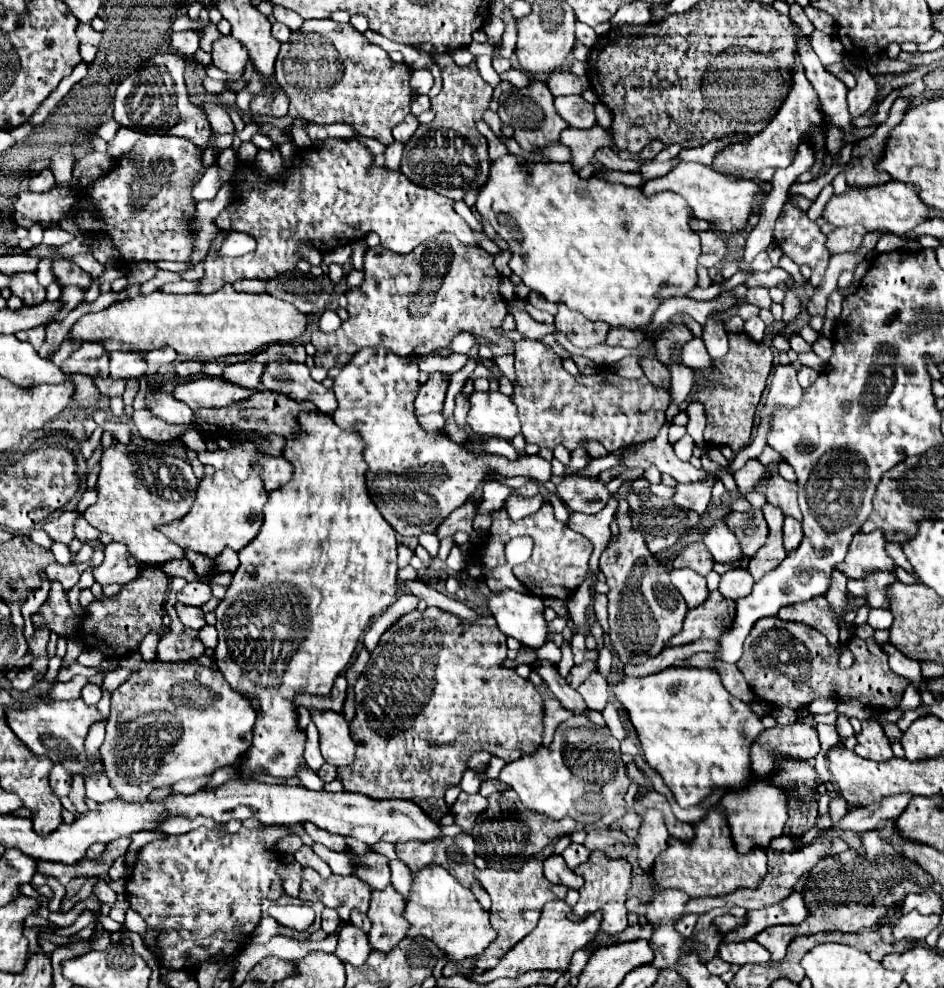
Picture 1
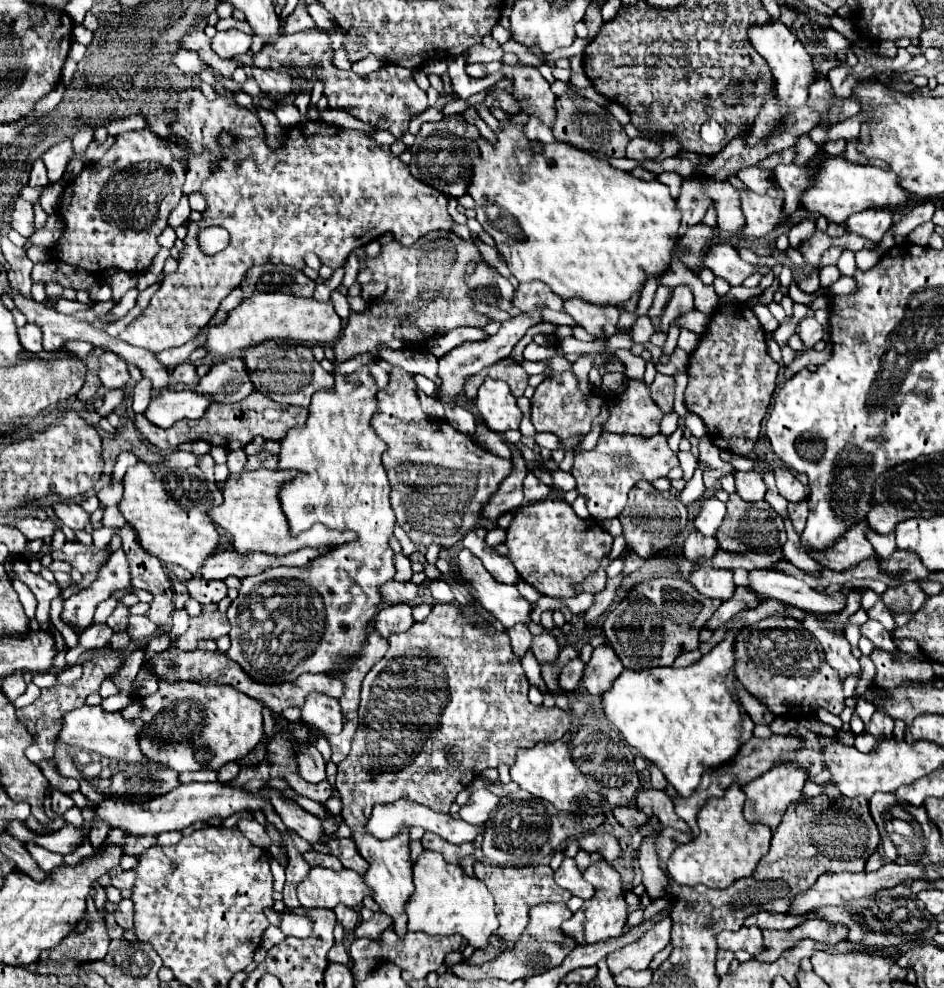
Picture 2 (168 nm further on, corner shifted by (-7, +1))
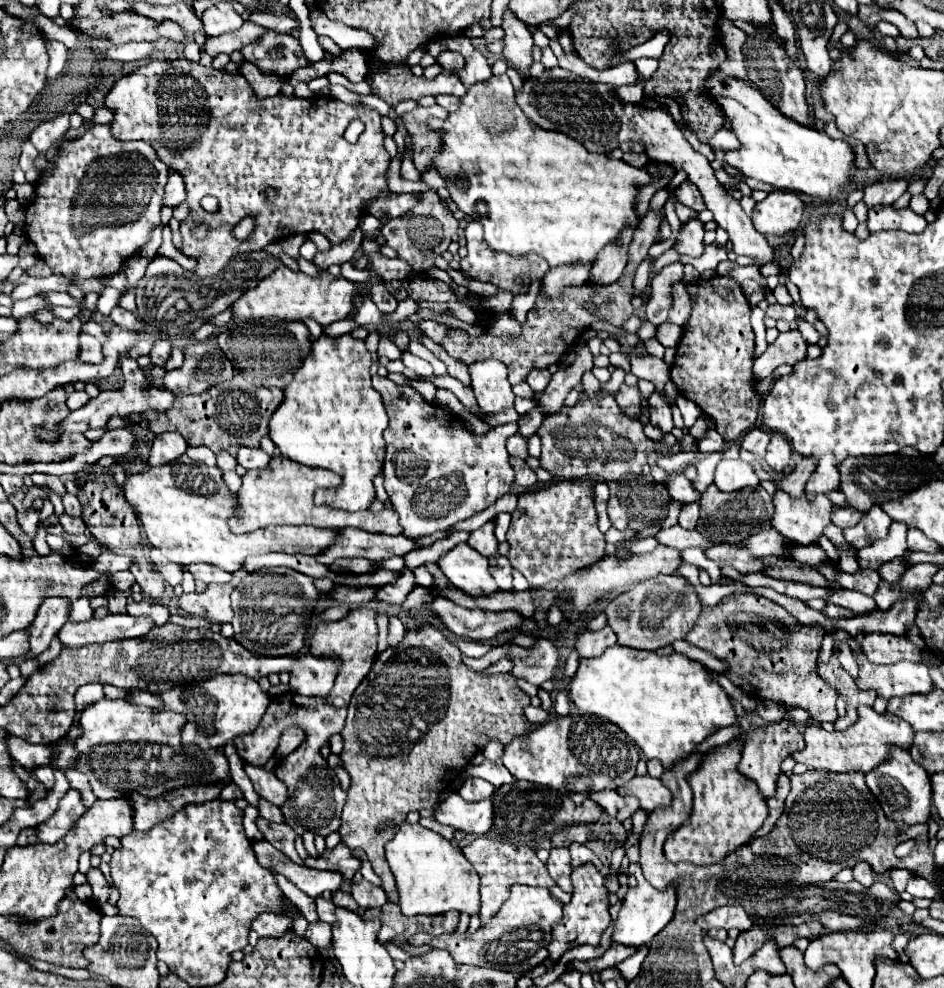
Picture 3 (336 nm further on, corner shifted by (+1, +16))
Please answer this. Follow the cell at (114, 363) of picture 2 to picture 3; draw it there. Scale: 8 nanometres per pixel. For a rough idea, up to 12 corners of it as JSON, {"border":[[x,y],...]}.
{"border":[[80,334],[80,360],[100,364],[102,346],[94,336]]}

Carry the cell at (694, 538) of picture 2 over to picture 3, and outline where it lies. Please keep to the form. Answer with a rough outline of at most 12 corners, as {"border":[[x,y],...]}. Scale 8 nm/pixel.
{"border":[[684,504],[678,524],[696,530],[700,514],[698,504]]}

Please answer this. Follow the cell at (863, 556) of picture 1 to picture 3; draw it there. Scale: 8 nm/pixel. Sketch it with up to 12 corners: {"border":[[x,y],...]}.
{"border":[[776,492],[774,528],[806,546],[832,522],[828,496]]}

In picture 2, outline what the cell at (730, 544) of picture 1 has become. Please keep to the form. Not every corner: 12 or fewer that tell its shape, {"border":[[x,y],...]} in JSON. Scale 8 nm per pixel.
{"border":[[706,499],[694,525],[702,535],[716,535],[726,505]]}

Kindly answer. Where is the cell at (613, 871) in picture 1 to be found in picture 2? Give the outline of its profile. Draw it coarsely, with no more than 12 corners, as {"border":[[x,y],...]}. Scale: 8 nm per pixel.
{"border":[[606,861],[584,879],[596,893],[562,927],[578,945],[620,937],[624,887]]}

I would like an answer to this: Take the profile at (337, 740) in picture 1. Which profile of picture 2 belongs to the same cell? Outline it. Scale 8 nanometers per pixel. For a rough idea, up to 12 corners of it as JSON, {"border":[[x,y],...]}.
{"border":[[310,693],[302,721],[324,735],[342,731],[342,709],[330,695]]}

